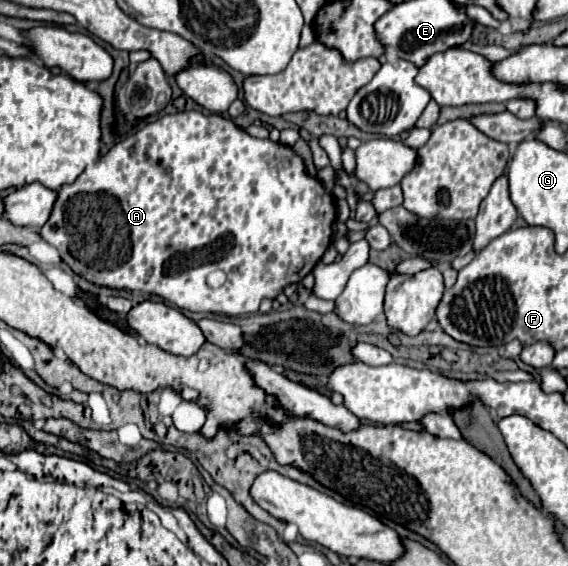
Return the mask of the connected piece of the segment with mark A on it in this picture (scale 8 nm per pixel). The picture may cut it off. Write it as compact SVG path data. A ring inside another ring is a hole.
M178 112L166 114L158 118L156 122L146 124L142 130L124 138L122 142L112 146L106 154L102 154L98 162L88 166L72 184L64 184L58 190L58 198L54 202L48 222L40 228L40 236L58 248L60 258L78 276L86 278L88 282L96 286L150 292L190 312L220 312L228 316L244 316L244 314L256 314L264 298L270 298L270 300L276 298L288 284L300 282L308 272L312 272L316 262L322 258L322 254L330 246L334 220L336 220L334 200L330 198L330 194L326 194L318 178L310 178L304 172L304 162L292 148L272 142L272 140L254 138L244 128L234 124L230 118L220 114L206 116L202 112ZM214 270L222 270L226 274L226 282L220 288L210 288L206 284L206 276Z

